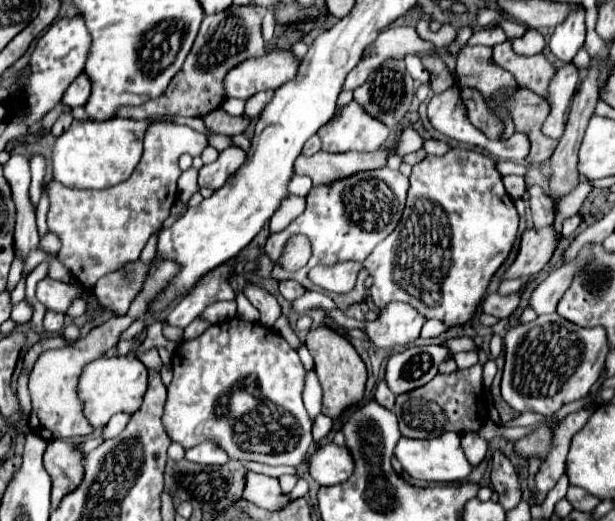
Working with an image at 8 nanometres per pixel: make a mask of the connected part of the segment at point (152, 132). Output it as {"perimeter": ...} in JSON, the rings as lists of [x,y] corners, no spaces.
{"perimeter":[[[153,123],[145,133],[145,151],[133,175],[109,189],[69,189],[51,181],[47,185],[49,213],[47,225],[61,241],[59,261],[73,277],[91,291],[99,277],[121,269],[141,255],[147,239],[159,231],[171,213],[177,197],[177,179],[181,175],[179,157],[183,153],[201,155],[207,137],[187,125]]]}

